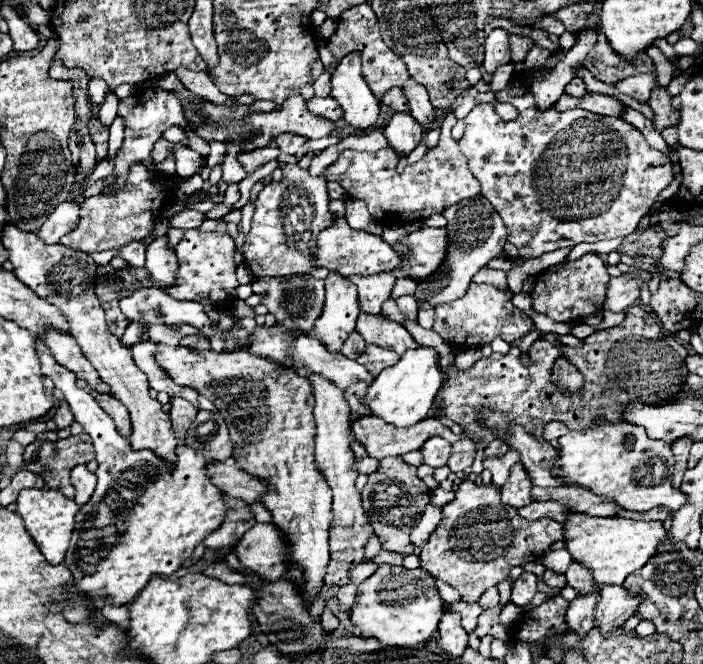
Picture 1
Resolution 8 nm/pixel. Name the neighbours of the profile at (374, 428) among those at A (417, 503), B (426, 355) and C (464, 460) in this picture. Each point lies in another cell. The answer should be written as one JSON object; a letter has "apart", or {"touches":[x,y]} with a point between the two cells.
{"A":{"touches":[391,455]},"B":{"touches":[394,425]},"C":{"touches":[458,439]}}

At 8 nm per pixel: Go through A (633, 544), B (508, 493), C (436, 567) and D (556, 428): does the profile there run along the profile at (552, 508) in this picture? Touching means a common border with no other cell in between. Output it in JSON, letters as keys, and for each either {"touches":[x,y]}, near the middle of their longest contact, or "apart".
{"A":{"touches":[566,519]},"B":{"touches":[526,504]},"C":{"touches":[539,518]},"D":"apart"}

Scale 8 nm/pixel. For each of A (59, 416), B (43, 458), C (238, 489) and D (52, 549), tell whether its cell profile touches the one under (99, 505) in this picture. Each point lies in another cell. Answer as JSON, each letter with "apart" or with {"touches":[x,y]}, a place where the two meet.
{"A":{"touches":[69,409]},"B":{"touches":[91,443]},"C":{"touches":[213,482]},"D":{"touches":[71,534]}}

